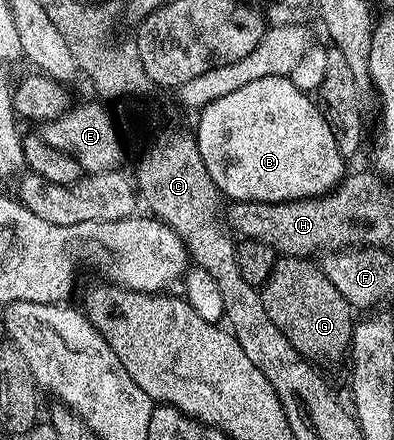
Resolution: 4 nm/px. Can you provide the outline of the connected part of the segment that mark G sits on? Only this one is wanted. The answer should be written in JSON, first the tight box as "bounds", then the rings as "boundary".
{"bounds":[261,257,353,365],"boundary":[[[283,257],[276,262],[271,276],[261,288],[265,313],[269,313],[269,321],[277,325],[285,333],[285,337],[308,361],[314,361],[316,364],[323,365],[326,359],[339,359],[348,354],[351,345],[351,333],[353,330],[353,308],[350,303],[337,293],[333,281],[325,277],[322,266],[318,262],[312,261],[307,257]]]}

